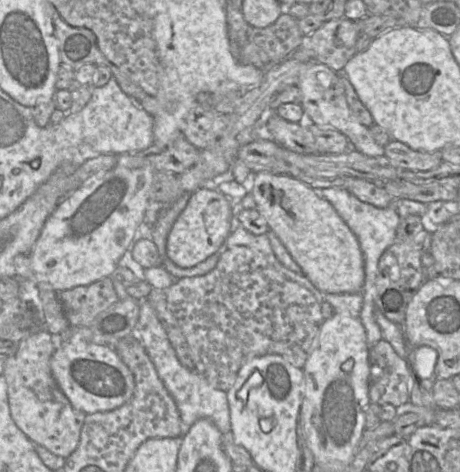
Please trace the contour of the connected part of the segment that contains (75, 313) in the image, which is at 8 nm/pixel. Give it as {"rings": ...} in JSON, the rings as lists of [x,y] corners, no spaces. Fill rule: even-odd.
{"rings":[[[111,277],[61,291],[58,298],[70,326],[88,328],[100,314],[119,300]]]}

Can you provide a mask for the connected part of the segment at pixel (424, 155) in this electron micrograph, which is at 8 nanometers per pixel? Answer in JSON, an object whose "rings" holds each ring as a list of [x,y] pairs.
{"rings":[[[391,140],[384,146],[384,156],[395,167],[412,171],[433,170],[443,162],[442,151],[415,151],[406,144],[396,140]]]}

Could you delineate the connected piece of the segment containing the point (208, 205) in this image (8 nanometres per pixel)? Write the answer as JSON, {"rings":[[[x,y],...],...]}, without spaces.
{"rings":[[[200,187],[190,198],[174,222],[167,237],[167,255],[178,267],[187,269],[196,266],[209,256],[223,249],[231,232],[233,208],[229,199],[218,189]]]}

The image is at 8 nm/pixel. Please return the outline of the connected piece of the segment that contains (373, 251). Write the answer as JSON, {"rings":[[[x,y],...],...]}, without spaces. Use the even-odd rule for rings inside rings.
{"rings":[[[325,187],[317,189],[316,191],[318,191],[321,197],[332,204],[339,216],[358,239],[364,256],[365,270],[365,280],[362,289],[363,306],[360,313],[360,320],[365,328],[368,344],[374,345],[382,340],[381,329],[374,315],[376,308],[376,277],[379,259],[384,251],[396,241],[396,230],[400,219],[408,215],[418,215],[421,218],[428,215],[427,204],[410,199],[397,198],[394,199],[394,202],[388,207],[378,208],[359,200],[344,187]]]}

